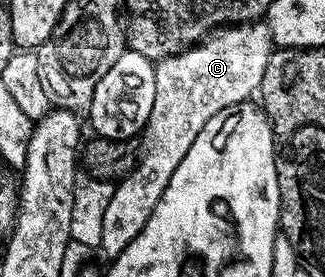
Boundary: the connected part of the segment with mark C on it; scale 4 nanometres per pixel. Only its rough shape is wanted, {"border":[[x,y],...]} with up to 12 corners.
{"border":[[220,30],[155,63],[135,168],[98,250],[145,229],[197,133],[258,92],[271,30]]}

